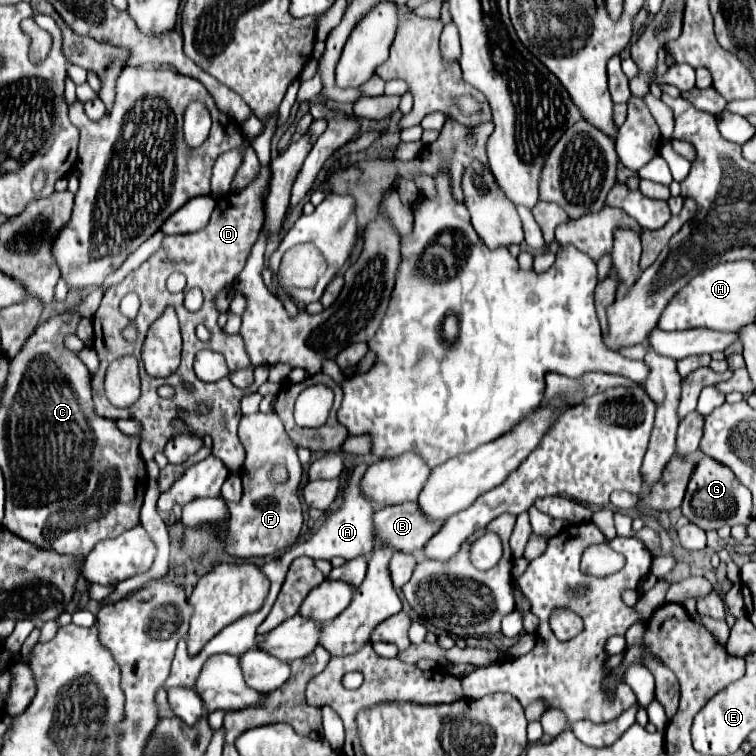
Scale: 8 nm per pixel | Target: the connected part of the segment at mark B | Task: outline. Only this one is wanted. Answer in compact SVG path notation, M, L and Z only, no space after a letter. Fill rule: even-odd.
M415 502L387 506L373 514L375 540L389 544L395 552L415 552L423 548L433 534L441 528L423 518Z

